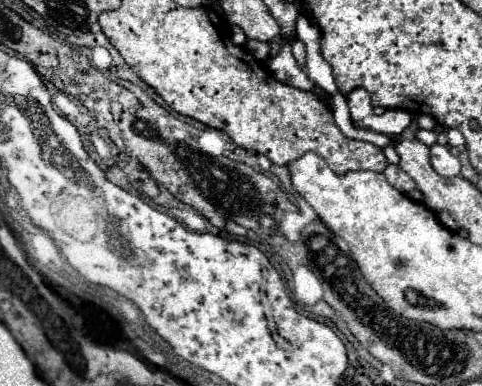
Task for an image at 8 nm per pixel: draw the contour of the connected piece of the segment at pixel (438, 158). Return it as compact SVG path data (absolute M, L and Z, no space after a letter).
M432 144L430 146L430 160L432 160L432 166L434 170L444 176L444 178L452 178L452 176L458 176L460 174L460 160L456 156L450 154L448 146L442 146L442 144Z

